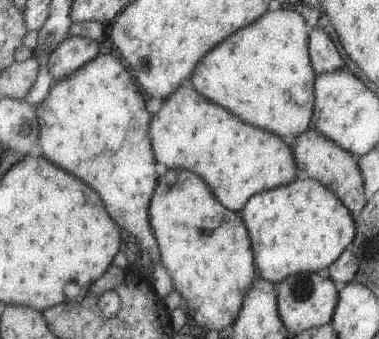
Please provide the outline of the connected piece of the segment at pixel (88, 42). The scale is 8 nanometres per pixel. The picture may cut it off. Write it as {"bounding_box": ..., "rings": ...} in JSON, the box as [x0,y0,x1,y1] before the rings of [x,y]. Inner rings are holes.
{"bounding_box":[48,35,99,81],"rings":[[[71,35],[63,39],[48,54],[48,72],[52,81],[70,75],[82,64],[97,56],[99,46],[96,40]]]}

